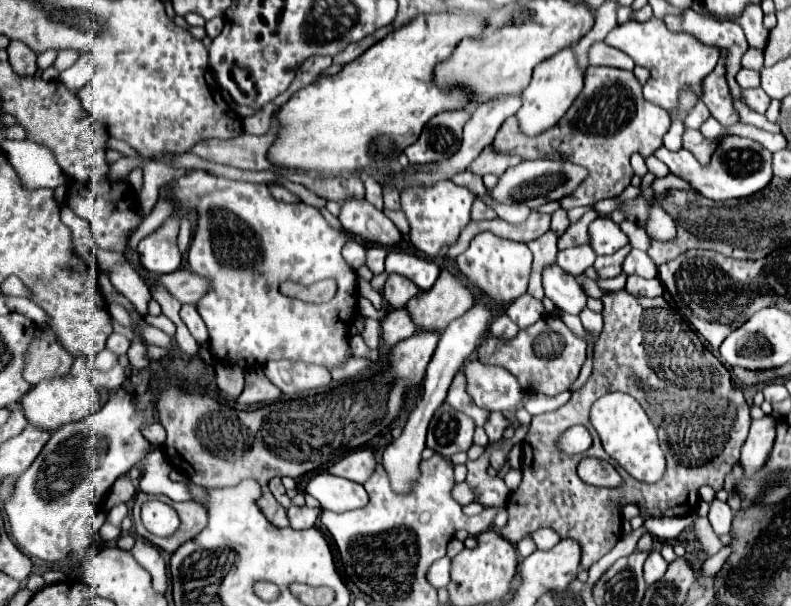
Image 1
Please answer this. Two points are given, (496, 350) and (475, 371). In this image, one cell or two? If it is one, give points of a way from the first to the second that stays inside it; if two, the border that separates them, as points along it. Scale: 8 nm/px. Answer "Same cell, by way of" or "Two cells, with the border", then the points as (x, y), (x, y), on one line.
Two cells, with the border (475, 356), (484, 365), (503, 367), (510, 371), (522, 384), (523, 390), (526, 393)

